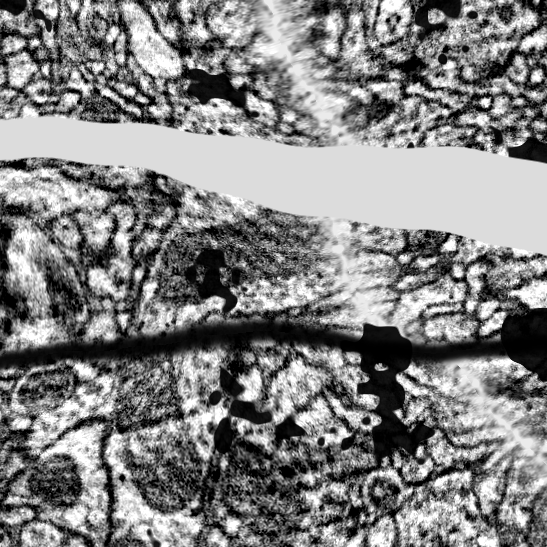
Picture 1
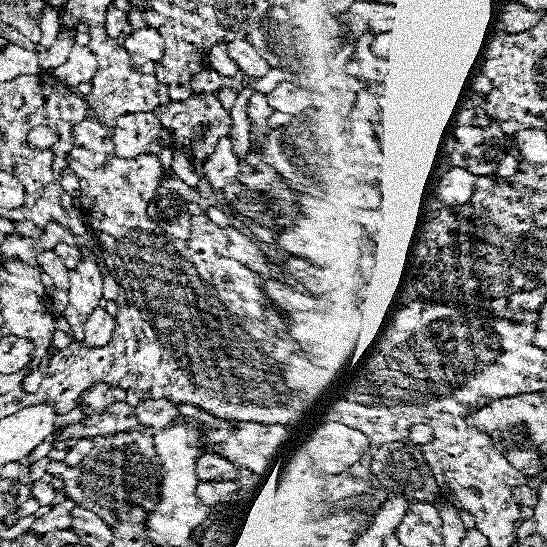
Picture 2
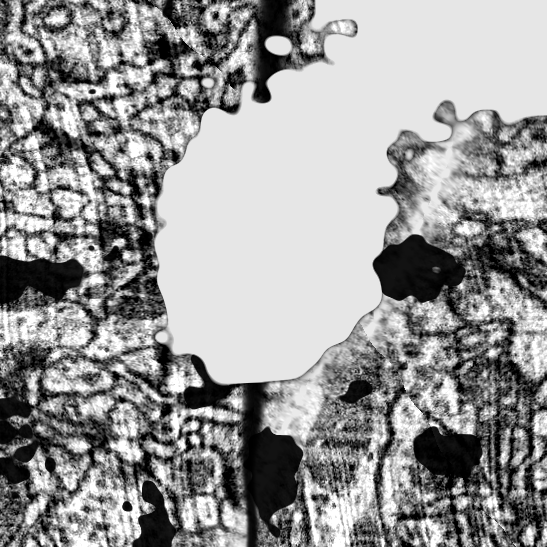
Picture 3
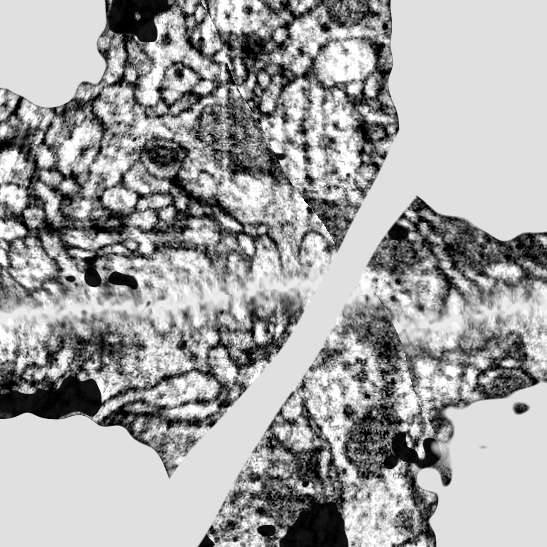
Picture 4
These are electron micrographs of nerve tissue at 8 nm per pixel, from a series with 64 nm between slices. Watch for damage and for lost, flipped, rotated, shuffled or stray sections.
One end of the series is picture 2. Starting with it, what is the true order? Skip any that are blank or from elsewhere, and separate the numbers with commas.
2, 1, 3, 4

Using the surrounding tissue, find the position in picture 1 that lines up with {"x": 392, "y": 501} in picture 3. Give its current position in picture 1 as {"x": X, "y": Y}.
{"x": 99, "y": 517}

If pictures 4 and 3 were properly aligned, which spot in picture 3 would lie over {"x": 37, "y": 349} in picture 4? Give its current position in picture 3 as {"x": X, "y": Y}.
{"x": 70, "y": 336}

